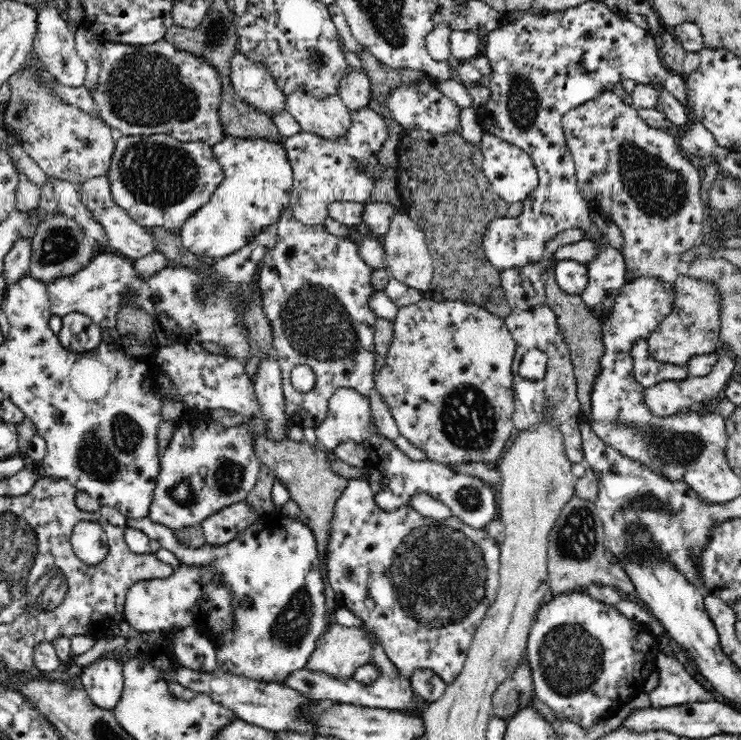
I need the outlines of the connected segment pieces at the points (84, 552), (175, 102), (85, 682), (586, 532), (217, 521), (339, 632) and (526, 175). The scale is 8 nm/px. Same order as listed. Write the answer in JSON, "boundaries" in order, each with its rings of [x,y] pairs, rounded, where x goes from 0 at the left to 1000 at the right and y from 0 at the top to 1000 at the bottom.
{"boundaries":[[[[105,704],[97,716],[94,735],[101,751],[113,762],[132,762],[147,749],[147,728],[131,705]]],[[[223,51],[198,61],[171,61],[136,55],[132,70],[138,82],[134,114],[121,124],[135,161],[162,182],[225,181],[246,192],[294,195],[305,182],[294,157],[301,116],[297,100],[267,74],[236,64]]],[[[154,886],[131,889],[109,905],[109,927],[130,954],[151,959],[166,934],[166,899]]],[[[772,672],[756,691],[740,723],[740,785],[742,805],[783,797],[807,786],[830,793],[843,807],[860,808],[857,792],[845,772],[821,751],[815,738],[815,715],[802,678]]],[[[324,677],[300,686],[271,705],[278,732],[297,738],[316,730],[316,726],[332,716],[348,703],[345,691],[332,677]]],[[[449,842],[426,868],[426,876],[418,885],[413,904],[416,907],[432,907],[453,916],[476,916],[476,911],[482,903],[497,897],[502,892],[502,869],[499,865],[506,859],[502,851],[494,855],[495,847],[491,843],[484,847],[464,846]]],[[[652,180],[649,188],[650,227],[664,255],[683,273],[706,273],[726,249],[727,238],[719,216],[711,205],[661,180]]]]}

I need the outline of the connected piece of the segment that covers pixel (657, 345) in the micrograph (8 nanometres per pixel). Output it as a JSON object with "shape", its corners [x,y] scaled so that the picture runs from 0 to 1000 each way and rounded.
{"shape":[[[916,372],[911,381],[911,408],[907,422],[877,450],[873,458],[877,480],[891,492],[924,495],[945,478],[961,478],[972,465],[972,411],[974,401],[969,391],[955,378],[942,378]]]}

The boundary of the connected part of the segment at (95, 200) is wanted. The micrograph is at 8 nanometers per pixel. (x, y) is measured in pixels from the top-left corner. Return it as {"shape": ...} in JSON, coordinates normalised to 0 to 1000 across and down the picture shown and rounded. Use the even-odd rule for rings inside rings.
{"shape":[[[135,236],[113,247],[108,247],[104,254],[105,266],[108,266],[111,277],[119,281],[121,288],[124,288],[124,293],[140,307],[140,312],[146,318],[146,331],[151,332],[154,338],[159,338],[165,346],[179,351],[192,349],[211,336],[208,319],[201,314],[200,308],[175,295],[170,284],[162,281],[152,272],[144,236]]]}

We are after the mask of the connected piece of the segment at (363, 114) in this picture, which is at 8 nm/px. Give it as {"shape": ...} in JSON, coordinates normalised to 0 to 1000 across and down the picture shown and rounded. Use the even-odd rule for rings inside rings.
{"shape":[[[498,142],[472,150],[471,174],[455,188],[440,188],[417,178],[402,178],[385,185],[389,216],[395,230],[395,253],[390,280],[397,295],[418,305],[437,304],[443,280],[449,273],[494,274],[503,258],[506,246],[489,231],[489,223],[499,222],[513,207],[516,195],[524,186],[524,166]]]}

